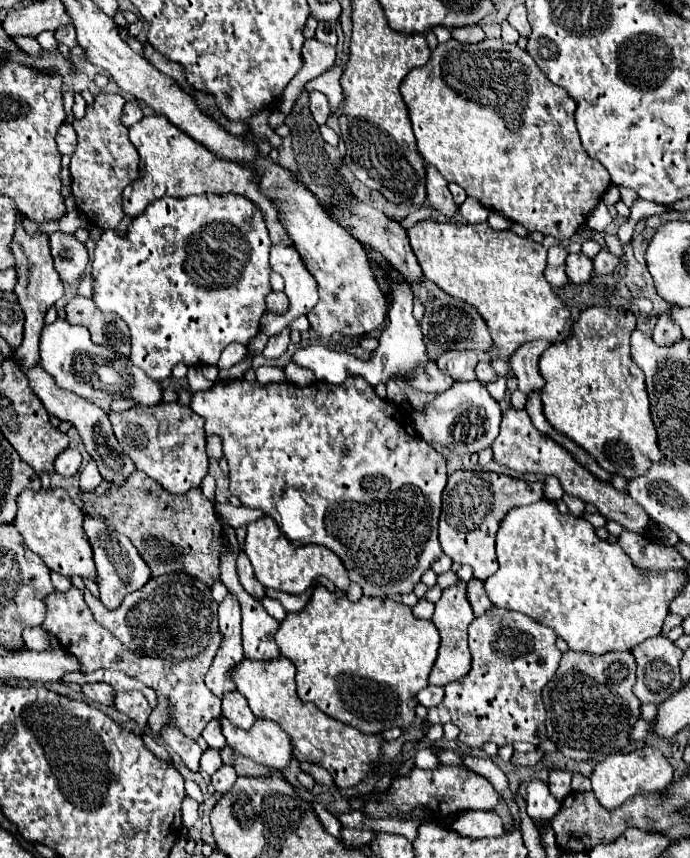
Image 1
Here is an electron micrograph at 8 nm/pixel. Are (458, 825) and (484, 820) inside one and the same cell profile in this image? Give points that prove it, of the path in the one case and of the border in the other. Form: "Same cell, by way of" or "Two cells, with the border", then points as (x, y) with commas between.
Same cell, by way of (471, 815)

